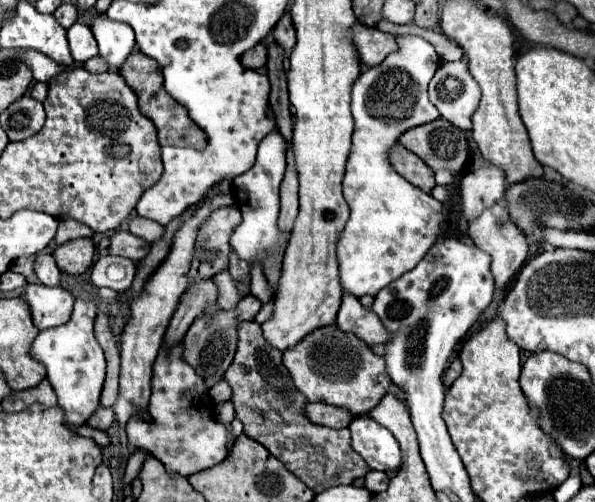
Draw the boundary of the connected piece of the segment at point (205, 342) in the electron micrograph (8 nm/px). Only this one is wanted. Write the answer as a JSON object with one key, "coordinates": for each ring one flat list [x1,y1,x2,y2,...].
{"coordinates":[[246,295,238,301,238,305,236,305,236,309,232,309,232,313,220,309,220,313,216,313,216,317,212,317,212,321,208,321,208,317,198,317,184,337,184,359,206,379,210,379,214,375,224,375,236,353,240,321,254,321,260,307,262,307,262,303,254,295]]}

